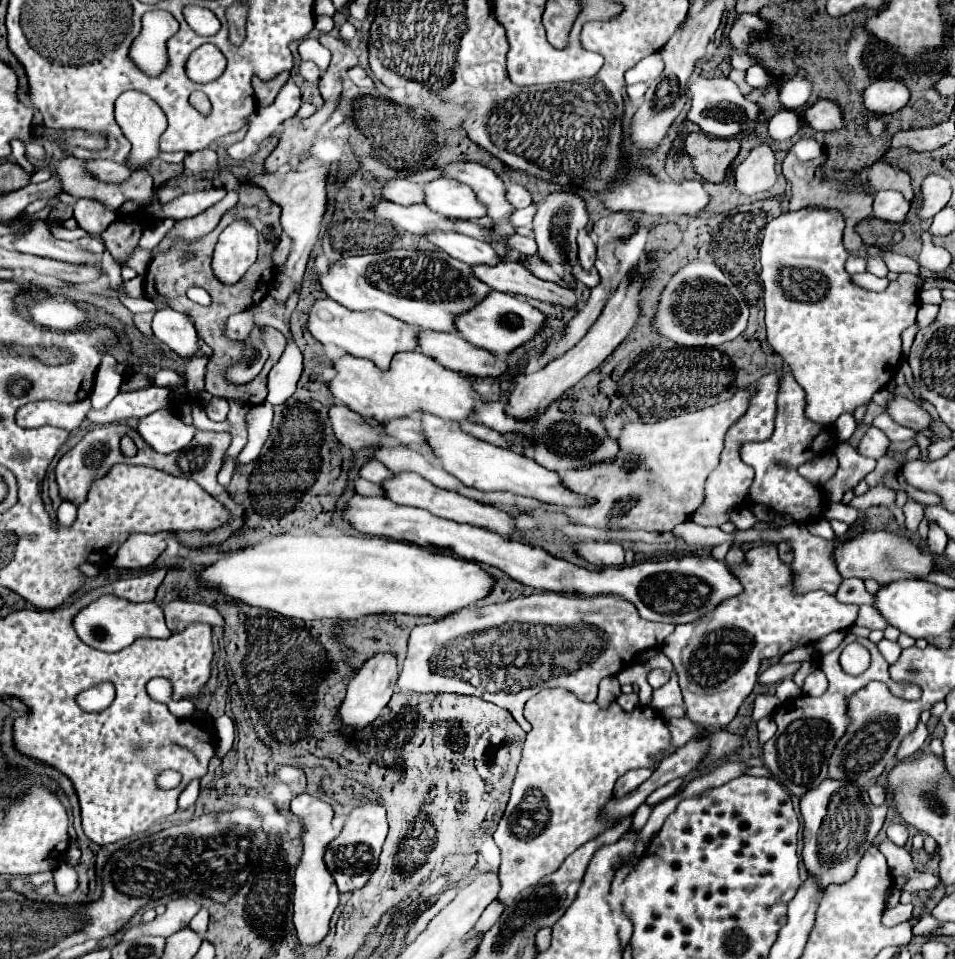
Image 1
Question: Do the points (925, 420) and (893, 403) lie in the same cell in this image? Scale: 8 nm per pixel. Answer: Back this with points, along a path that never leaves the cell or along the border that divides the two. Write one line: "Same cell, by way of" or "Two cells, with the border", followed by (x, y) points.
Same cell, by way of (909, 413)

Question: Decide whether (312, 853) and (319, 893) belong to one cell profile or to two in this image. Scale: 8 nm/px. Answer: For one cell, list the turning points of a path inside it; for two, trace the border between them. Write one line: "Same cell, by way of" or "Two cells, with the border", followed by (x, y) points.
Same cell, by way of (314, 873)

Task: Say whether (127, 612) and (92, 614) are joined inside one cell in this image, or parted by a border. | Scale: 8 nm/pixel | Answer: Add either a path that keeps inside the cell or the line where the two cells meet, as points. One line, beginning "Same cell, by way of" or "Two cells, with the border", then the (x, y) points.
Same cell, by way of (109, 614)

